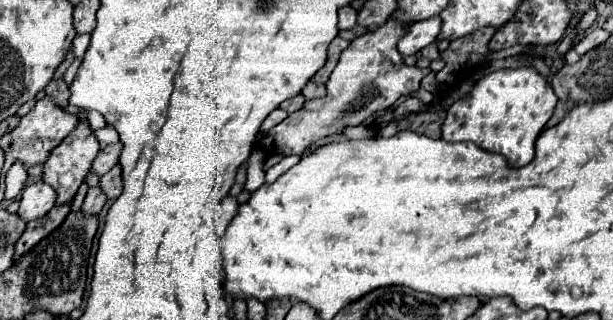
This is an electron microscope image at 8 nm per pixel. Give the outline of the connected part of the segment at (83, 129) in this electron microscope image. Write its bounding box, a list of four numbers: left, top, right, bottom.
[43,104,99,204]

